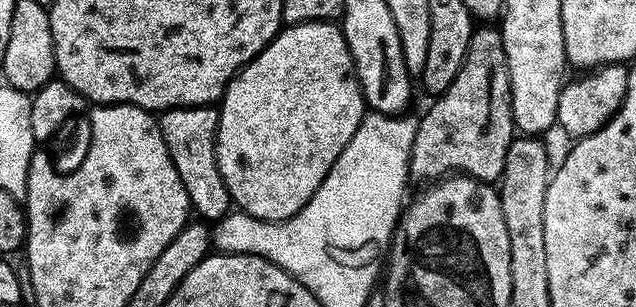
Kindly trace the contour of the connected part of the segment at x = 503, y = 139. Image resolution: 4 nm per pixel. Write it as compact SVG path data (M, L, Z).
M479 26L472 31L469 50L457 78L444 90L442 96L430 101L431 109L417 120L417 134L413 138L410 179L434 182L452 174L472 176L474 180L495 182L502 177L507 151L517 129L511 117L511 83L505 58L503 34L495 26Z

